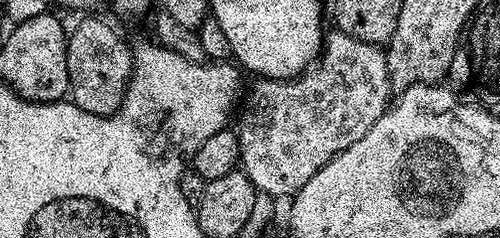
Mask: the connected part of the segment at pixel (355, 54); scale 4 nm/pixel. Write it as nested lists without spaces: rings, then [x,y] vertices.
[[[332,30],[322,42],[320,59],[304,69],[291,80],[255,81],[252,89],[247,89],[246,99],[242,104],[240,116],[240,162],[239,167],[250,178],[257,193],[268,196],[295,196],[326,162],[330,162],[342,150],[354,146],[358,138],[382,118],[382,114],[390,107],[394,96],[392,87],[392,71],[388,69],[388,57],[385,49],[378,44],[367,44],[350,34]]]

